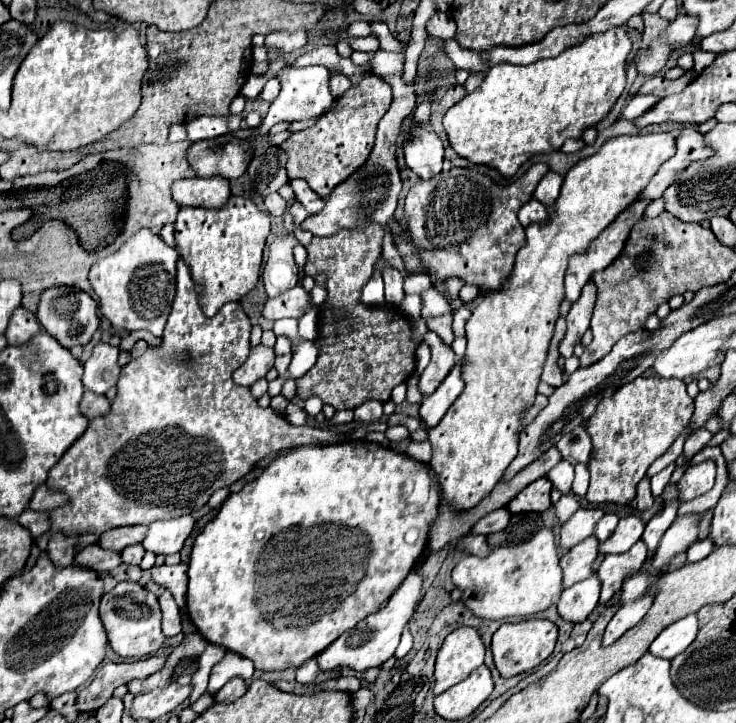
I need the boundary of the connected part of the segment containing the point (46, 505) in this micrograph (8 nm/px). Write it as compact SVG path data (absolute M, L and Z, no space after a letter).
M39 485L33 493L33 499L29 503L29 509L34 511L47 511L51 512L51 509L59 507L59 503L65 503L67 497L65 495L59 495L59 493L51 493L47 487Z

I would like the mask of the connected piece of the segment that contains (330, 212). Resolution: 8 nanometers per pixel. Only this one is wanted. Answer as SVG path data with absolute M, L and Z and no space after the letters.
M401 75L385 77L385 81L393 87L393 103L385 113L385 117L379 121L375 145L369 159L353 175L349 175L349 179L345 179L331 191L323 211L309 215L301 223L303 231L311 231L313 235L325 237L337 233L339 229L357 229L361 227L361 223L369 223L369 221L375 221L381 227L385 227L391 221L401 191L401 179L399 179L399 169L395 159L395 149L397 149L395 143L397 143L397 135L401 133L403 119L415 109L415 89L413 85L405 85L401 81Z

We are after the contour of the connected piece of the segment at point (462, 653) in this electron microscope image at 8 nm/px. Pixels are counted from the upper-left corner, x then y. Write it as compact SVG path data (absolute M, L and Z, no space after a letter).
M459 627L445 637L437 663L435 663L435 687L433 693L439 695L451 685L467 679L471 671L483 665L485 647L479 633L473 627Z

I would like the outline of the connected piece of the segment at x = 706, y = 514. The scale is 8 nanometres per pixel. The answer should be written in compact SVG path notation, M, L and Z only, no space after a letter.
M707 509L707 511L703 511L703 513L701 513L699 523L697 523L697 527L699 527L699 537L697 537L697 541L707 539L709 529L711 529L711 515L713 515L713 511L711 511L711 509Z

